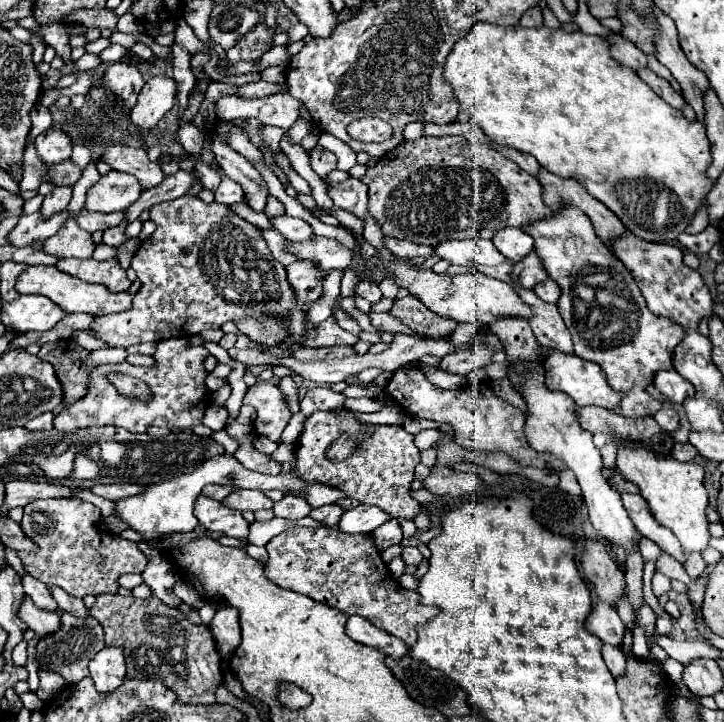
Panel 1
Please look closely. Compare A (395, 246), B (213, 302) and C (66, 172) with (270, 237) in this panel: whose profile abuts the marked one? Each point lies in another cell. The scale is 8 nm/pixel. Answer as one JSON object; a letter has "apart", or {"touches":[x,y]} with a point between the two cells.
{"A":"apart","B":{"touches":[270,250]},"C":"apart"}

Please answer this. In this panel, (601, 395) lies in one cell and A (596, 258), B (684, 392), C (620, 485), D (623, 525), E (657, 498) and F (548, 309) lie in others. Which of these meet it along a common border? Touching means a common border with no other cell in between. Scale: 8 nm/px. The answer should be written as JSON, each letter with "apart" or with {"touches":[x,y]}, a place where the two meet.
{"A":{"touches":[604,375]},"B":"apart","C":"apart","D":{"touches":[556,390]},"E":"apart","F":{"touches":[561,351]}}

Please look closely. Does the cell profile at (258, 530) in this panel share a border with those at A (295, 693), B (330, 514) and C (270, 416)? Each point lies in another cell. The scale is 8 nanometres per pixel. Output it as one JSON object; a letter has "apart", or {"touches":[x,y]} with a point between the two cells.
{"A":"apart","B":{"touches":[315,520]},"C":"apart"}

